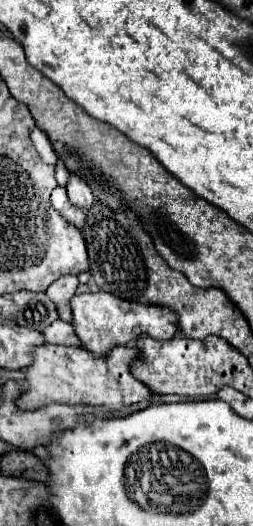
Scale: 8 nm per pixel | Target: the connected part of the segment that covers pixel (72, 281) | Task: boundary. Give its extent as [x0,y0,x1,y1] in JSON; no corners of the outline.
[45,275,79,323]

